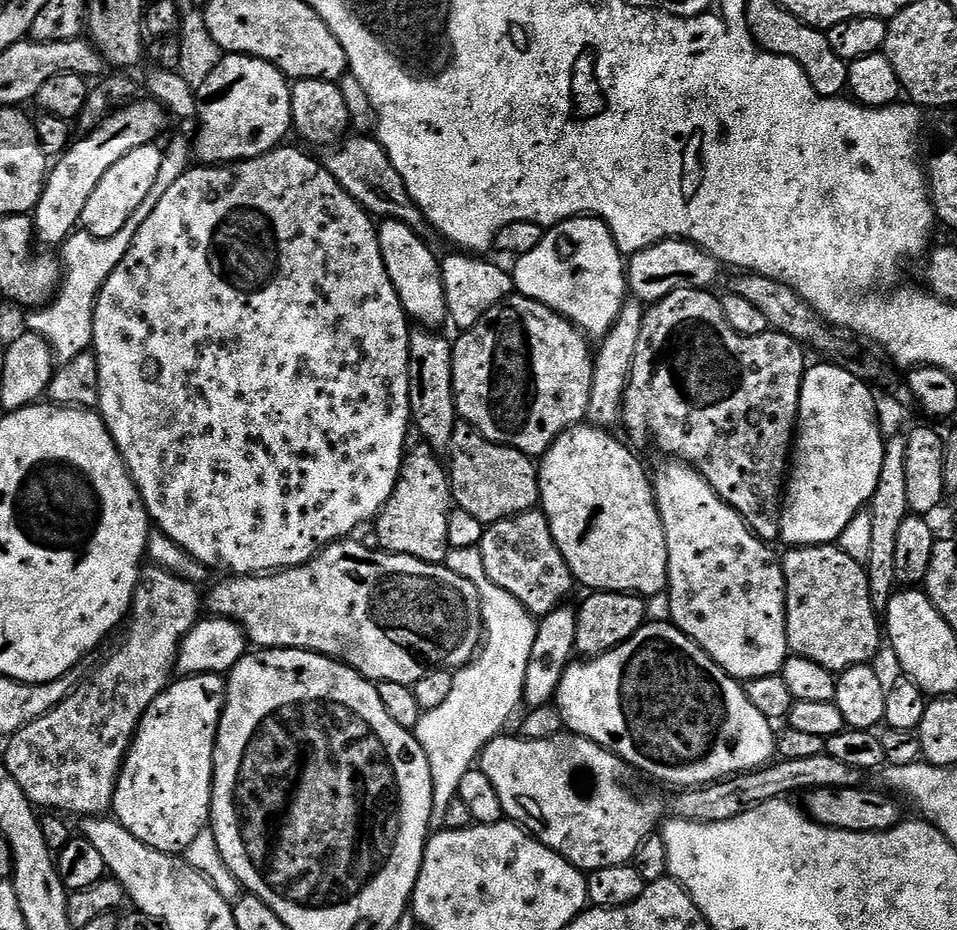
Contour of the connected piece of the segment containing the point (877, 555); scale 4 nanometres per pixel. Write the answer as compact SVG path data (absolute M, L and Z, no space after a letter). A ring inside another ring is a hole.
M905 435L888 436L884 445L882 472L879 474L878 486L872 495L868 507L868 515L871 518L870 558L866 565L868 573L868 585L870 586L870 598L874 610L878 614L887 613L888 603L894 589L897 587L896 567L894 566L895 551L897 549L898 531L901 524L909 515L908 501L906 497L906 440Z

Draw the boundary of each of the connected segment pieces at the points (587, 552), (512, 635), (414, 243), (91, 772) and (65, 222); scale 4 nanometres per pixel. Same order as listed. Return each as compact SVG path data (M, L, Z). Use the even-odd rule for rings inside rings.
M591 426L569 428L552 444L552 449L539 461L540 503L539 507L550 522L550 530L554 534L554 542L566 558L572 579L577 585L585 584L585 589L598 592L631 592L641 598L661 595L668 587L668 551L666 550L666 534L662 526L662 518L656 509L656 494L652 491L652 480L644 473L640 460L624 444L619 444L607 431Z
M454 548L448 553L446 567L454 570L462 578L474 582L480 599L480 613L484 623L484 638L479 652L469 664L463 668L455 669L454 686L449 696L442 701L442 706L434 706L429 712L421 711L420 721L414 730L416 740L422 746L426 758L430 762L430 778L432 779L432 823L436 830L444 828L446 810L450 802L458 796L458 786L462 786L462 778L466 773L473 771L474 765L479 761L480 751L495 736L501 735L508 724L508 719L516 712L516 707L521 707L524 699L524 683L526 682L526 666L530 666L530 650L534 650L536 641L537 617L514 598L502 586L490 582L486 570L482 566L482 554L479 548Z
M387 218L379 221L376 229L378 246L382 250L382 262L386 262L386 274L394 282L394 290L402 302L405 312L413 321L424 326L445 323L448 320L446 290L442 282L441 261L424 245L424 240L417 229L403 224L400 220Z
M145 567L136 586L136 597L132 600L128 633L113 650L112 657L89 680L81 682L57 708L30 722L7 741L8 749L2 752L2 758L14 782L22 786L26 798L30 798L37 809L55 810L60 814L81 812L84 818L104 814L111 809L116 783L128 757L128 747L136 737L136 727L154 698L158 698L158 694L162 694L173 679L180 643L202 619L198 589L195 583L165 569Z
M151 98L137 99L135 102L125 104L116 109L111 116L106 117L97 127L87 133L85 140L80 140L71 145L67 152L51 165L48 178L44 186L42 198L34 209L34 236L37 241L44 244L63 245L64 241L77 231L82 210L94 194L94 186L130 150L138 146L146 146L153 143L156 135L164 128L164 116L166 112L157 101Z

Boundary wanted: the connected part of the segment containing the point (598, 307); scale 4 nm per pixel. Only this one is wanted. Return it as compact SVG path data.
M575 216L563 220L561 224L553 224L545 231L542 242L538 242L538 246L534 246L530 254L519 257L515 264L516 268L511 269L512 283L519 295L557 312L571 324L575 324L585 337L604 338L611 333L618 314L624 309L629 290L625 253L618 250L616 240L610 229L604 225L604 221L597 220L595 216Z

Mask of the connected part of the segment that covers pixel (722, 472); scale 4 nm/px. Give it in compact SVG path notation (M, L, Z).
M699 288L698 290L674 290L674 294L666 294L658 303L651 305L644 313L642 330L638 334L638 350L634 354L632 375L628 385L628 394L624 397L623 427L632 431L632 436L640 440L647 434L648 428L656 439L656 444L667 455L679 458L700 471L707 478L718 495L734 509L755 536L769 542L780 540L780 510L782 507L782 493L786 488L786 477L790 471L790 453L794 448L794 437L798 432L800 419L800 391L804 381L806 363L804 364L805 349L794 338L781 332L767 331L757 336L743 336L730 330L730 322L722 314L721 297L711 296L711 291Z

